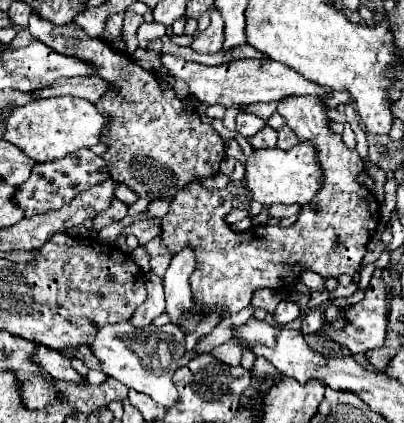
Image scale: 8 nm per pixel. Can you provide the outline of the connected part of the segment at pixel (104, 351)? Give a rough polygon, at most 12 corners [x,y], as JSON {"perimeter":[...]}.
{"perimeter":[[178,326],[100,328],[88,348],[106,376],[172,406]]}

